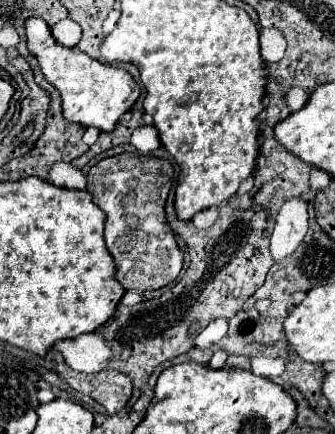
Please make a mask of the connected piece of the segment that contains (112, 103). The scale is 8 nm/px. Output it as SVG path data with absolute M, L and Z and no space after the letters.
M29 18L25 22L25 32L27 32L27 46L37 56L45 78L61 92L63 114L69 122L95 126L103 132L109 132L115 128L117 120L137 102L141 86L133 80L133 76L127 70L103 64L87 56L85 52L57 44L51 34L51 28L41 18Z

